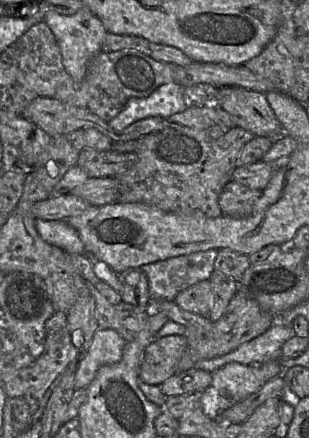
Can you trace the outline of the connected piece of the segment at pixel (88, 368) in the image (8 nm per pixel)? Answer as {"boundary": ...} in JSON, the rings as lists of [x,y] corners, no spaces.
{"boundary":[[[98,328],[75,375],[75,389],[86,388],[101,366],[121,360],[126,340],[113,329]]]}

